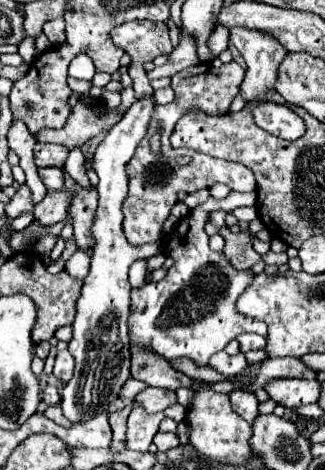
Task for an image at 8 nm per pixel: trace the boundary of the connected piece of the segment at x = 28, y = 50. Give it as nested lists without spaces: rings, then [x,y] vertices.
[[[25,38],[21,44],[19,44],[19,54],[23,56],[23,60],[27,62],[27,64],[31,64],[35,58],[37,58],[37,54],[35,54],[35,44],[33,44],[33,40],[29,40],[29,38]]]

